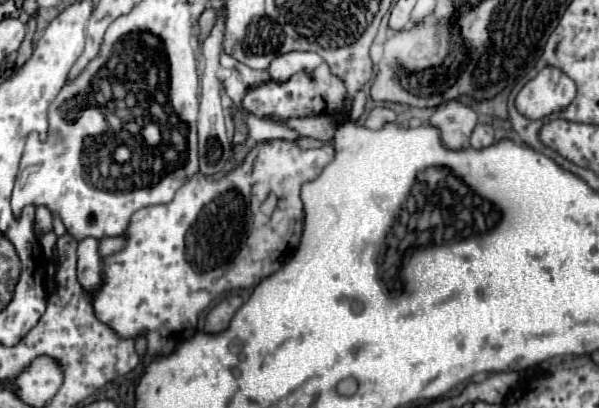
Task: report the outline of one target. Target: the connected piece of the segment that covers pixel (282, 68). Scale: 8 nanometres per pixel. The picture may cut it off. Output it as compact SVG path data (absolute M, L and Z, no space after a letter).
M287 52L287 54L277 56L269 64L269 74L271 74L271 80L285 82L285 80L289 80L293 74L297 74L301 70L311 72L321 62L323 62L323 58L319 54L315 54L315 52Z

